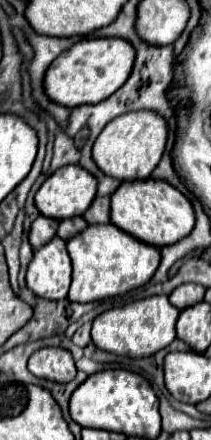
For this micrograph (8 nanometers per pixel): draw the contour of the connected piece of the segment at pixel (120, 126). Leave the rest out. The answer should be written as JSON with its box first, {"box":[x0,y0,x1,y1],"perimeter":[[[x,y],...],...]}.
{"box":[92,109,170,181],"perimeter":[[[142,109],[120,115],[118,119],[110,121],[98,135],[92,149],[92,157],[98,163],[98,167],[110,177],[118,177],[122,181],[146,179],[152,175],[152,171],[156,169],[166,151],[168,131],[170,131],[168,121],[158,111]]]}

